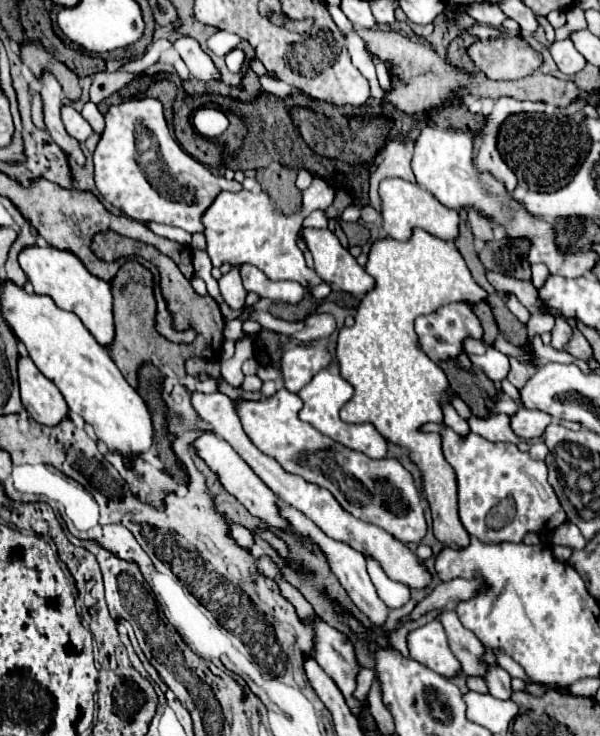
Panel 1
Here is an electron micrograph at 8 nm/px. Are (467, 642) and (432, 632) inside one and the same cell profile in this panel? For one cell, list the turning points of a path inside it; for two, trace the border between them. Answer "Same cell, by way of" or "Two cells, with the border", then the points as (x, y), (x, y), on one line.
Two cells, with the border (438, 620), (445, 630), (451, 651), (461, 662), (463, 675)

